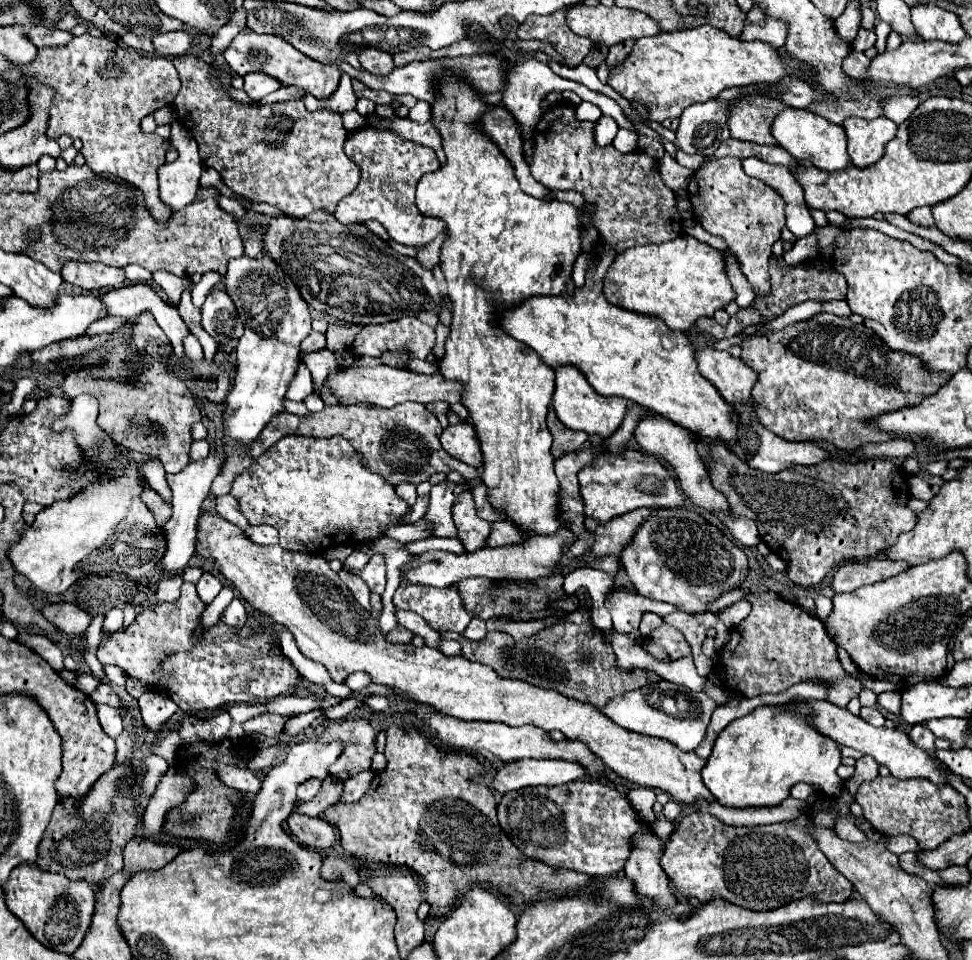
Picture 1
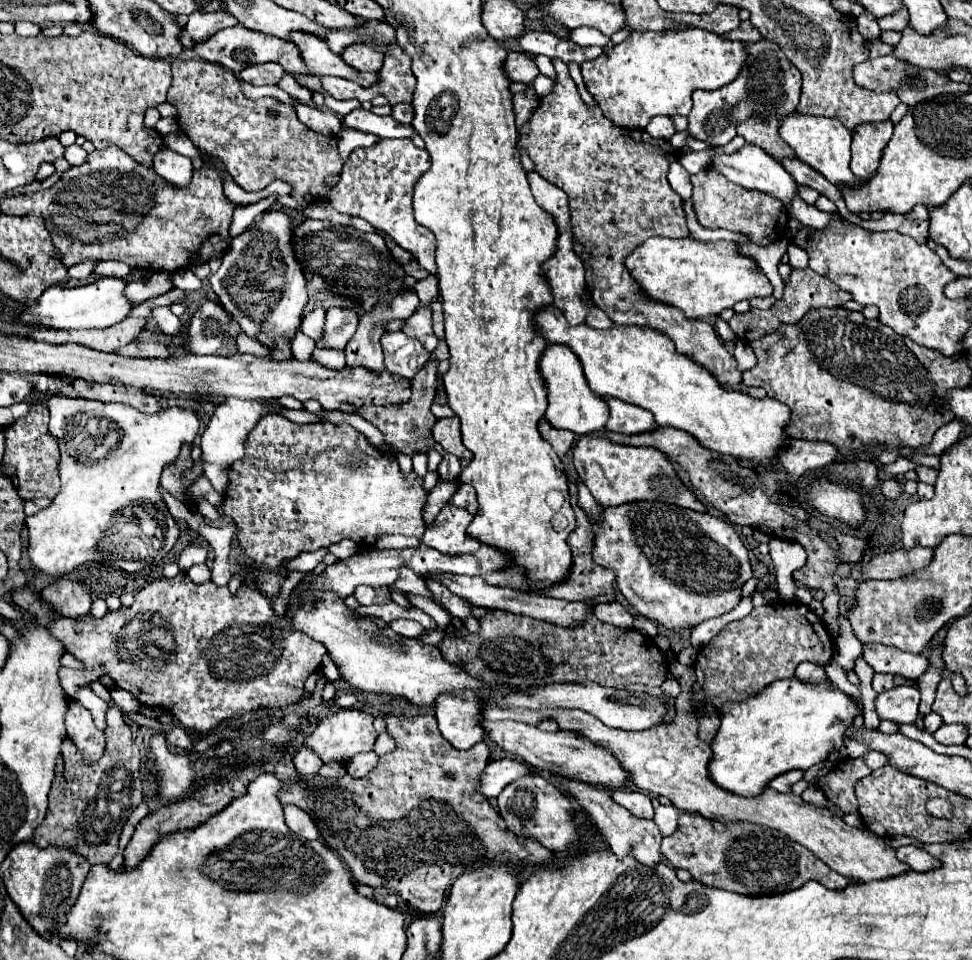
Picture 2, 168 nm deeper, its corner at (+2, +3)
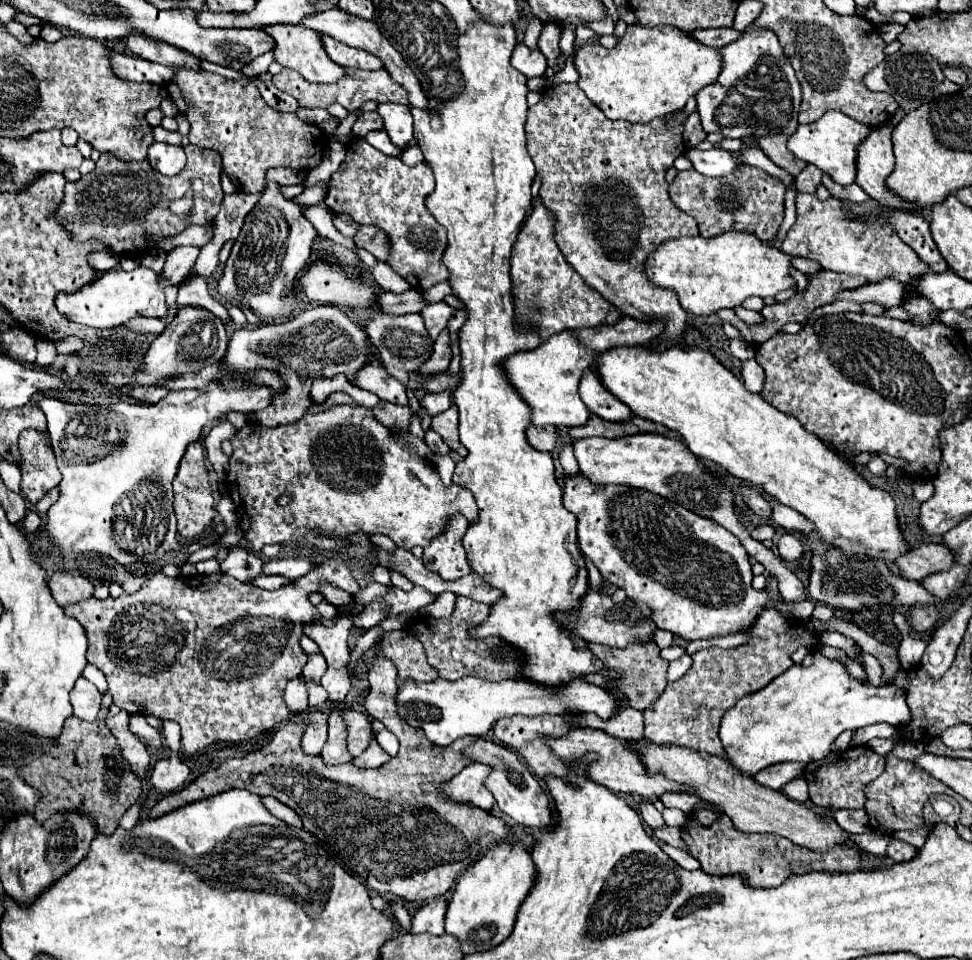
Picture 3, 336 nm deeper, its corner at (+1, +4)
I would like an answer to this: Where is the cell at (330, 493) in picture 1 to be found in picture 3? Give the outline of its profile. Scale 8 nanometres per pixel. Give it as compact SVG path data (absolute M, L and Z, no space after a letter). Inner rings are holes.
M338 405L318 415L304 415L296 423L266 427L256 421L248 421L232 439L234 453L230 457L230 471L226 475L228 495L236 505L238 527L244 533L244 541L252 551L262 551L272 543L308 543L316 549L334 551L350 547L350 535L364 533L372 537L376 533L388 535L398 547L412 549L414 545L426 547L436 537L448 515L464 513L468 521L476 519L478 505L474 495L462 485L446 487L432 463L404 451L392 439L390 431L378 423L366 407ZM282 495L290 495L292 501L286 507L278 505Z

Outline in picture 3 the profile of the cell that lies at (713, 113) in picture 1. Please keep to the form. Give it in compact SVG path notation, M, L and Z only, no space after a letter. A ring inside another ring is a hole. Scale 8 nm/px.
M750 25L750 29L746 29L738 41L722 47L720 53L722 53L722 73L718 81L714 85L700 89L696 97L704 131L722 133L724 137L732 137L732 139L748 139L754 135L774 135L774 133L792 135L798 125L802 87L794 75L788 57L784 55L778 43L778 37L768 29L754 29Z

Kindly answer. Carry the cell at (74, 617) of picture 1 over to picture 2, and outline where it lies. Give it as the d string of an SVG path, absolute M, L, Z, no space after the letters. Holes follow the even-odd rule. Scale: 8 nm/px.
M69 578L55 580L53 584L41 590L41 596L43 600L51 602L61 616L67 618L79 618L89 614L91 610L91 596L77 580L69 580Z

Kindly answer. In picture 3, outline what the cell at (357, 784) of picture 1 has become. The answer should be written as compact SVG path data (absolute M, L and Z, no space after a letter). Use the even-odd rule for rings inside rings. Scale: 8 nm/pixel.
M374 741L374 745L370 745L370 749L366 749L366 753L362 753L360 757L352 759L352 763L356 767L380 767L390 759L390 755Z

